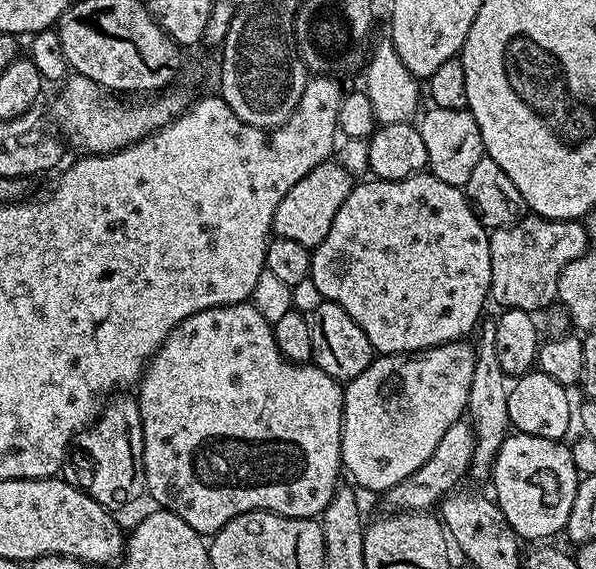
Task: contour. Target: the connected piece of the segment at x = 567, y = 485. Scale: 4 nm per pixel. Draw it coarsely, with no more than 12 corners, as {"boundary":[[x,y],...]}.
{"boundary":[[515,432],[493,496],[523,542],[565,530],[569,444]]}

